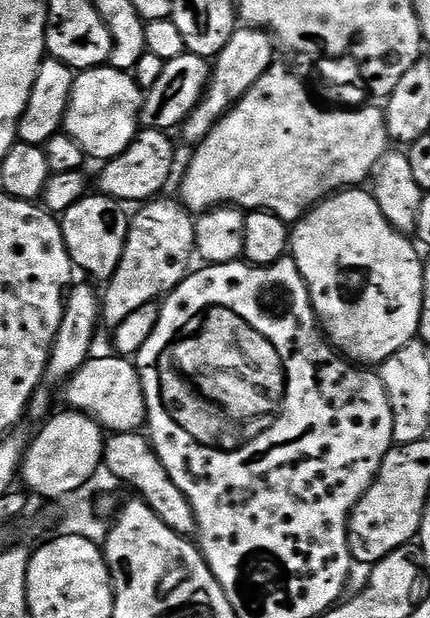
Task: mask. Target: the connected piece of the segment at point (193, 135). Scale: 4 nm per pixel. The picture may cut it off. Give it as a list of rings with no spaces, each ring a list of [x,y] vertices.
[[[238,27],[234,35],[230,35],[230,43],[226,43],[226,47],[222,47],[220,54],[211,62],[212,75],[208,78],[202,99],[194,107],[194,111],[190,111],[182,126],[189,146],[195,147],[202,139],[206,139],[212,128],[240,102],[242,95],[246,95],[246,91],[250,91],[250,87],[254,87],[254,83],[262,79],[264,72],[274,64],[272,49],[274,50],[272,34],[265,30]]]

